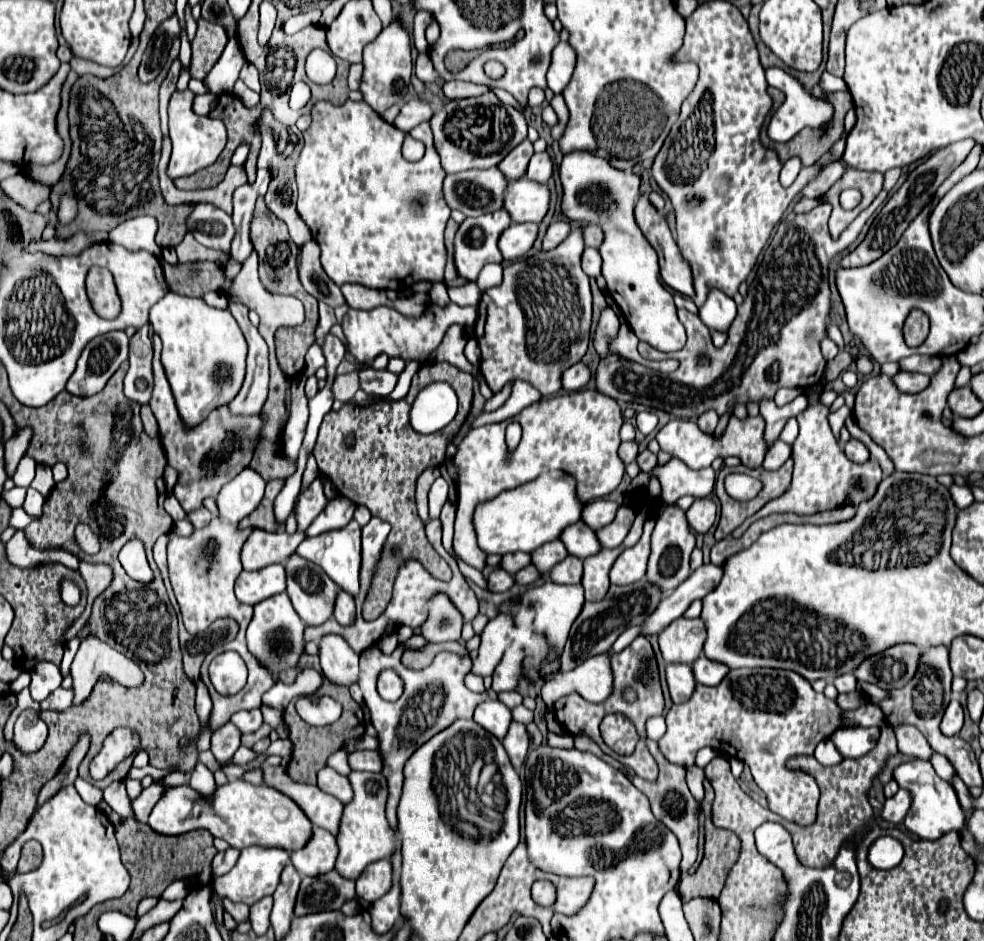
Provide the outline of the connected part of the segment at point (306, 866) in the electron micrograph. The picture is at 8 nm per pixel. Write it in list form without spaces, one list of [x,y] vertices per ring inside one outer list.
[[[312,827],[310,843],[290,853],[290,861],[300,871],[300,875],[316,877],[334,869],[336,855],[338,855],[336,837],[322,827]]]

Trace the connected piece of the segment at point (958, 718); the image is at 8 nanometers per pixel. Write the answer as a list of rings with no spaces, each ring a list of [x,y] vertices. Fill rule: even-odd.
[[[952,699],[950,705],[946,707],[944,719],[940,723],[940,731],[944,735],[958,735],[958,731],[962,729],[962,725],[964,725],[964,709],[958,703],[958,699]]]

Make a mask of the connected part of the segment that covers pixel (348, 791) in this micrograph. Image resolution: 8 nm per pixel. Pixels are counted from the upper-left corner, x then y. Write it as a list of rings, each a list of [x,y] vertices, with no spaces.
[[[324,767],[322,771],[318,771],[318,787],[330,795],[334,795],[336,799],[340,799],[342,803],[348,803],[352,797],[352,787],[348,783],[348,779],[344,775],[338,775],[334,769]]]

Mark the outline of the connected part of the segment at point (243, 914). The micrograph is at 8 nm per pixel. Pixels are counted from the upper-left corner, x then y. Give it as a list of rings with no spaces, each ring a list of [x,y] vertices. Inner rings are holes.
[[[222,899],[222,901],[224,901],[224,911],[228,911],[238,923],[244,921],[244,919],[248,919],[248,905],[244,905],[244,903],[234,903],[234,901],[230,901],[230,899]]]

